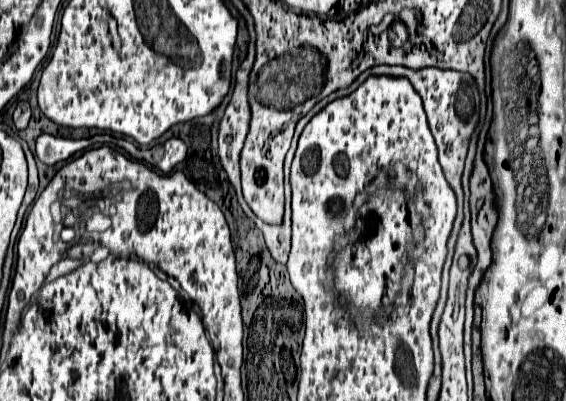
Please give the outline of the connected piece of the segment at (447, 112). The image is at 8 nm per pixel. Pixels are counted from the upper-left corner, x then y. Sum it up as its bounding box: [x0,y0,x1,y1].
[357,64,475,372]

